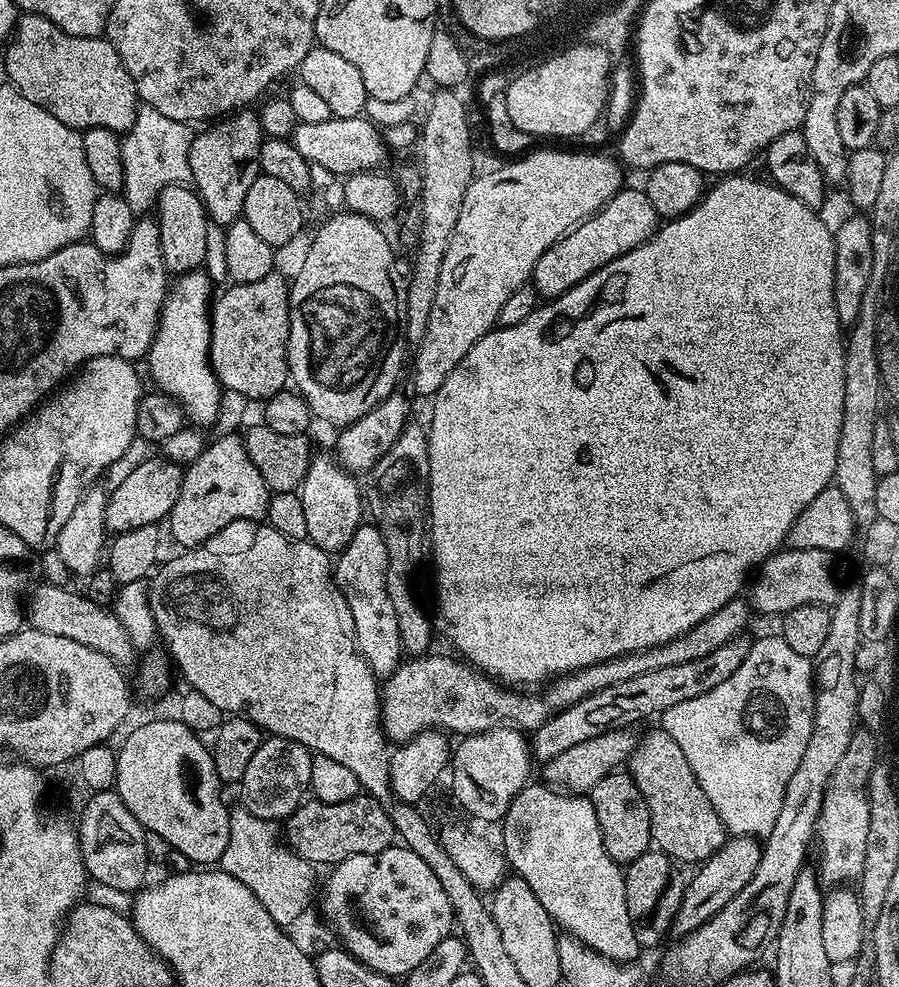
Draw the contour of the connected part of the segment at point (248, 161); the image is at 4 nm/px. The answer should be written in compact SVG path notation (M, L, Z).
M237 110L215 122L209 123L205 132L197 131L192 137L190 146L190 174L194 191L200 195L200 201L208 211L208 219L213 224L227 226L241 219L246 194L250 186L254 186L260 171L260 145L265 139L264 131L260 128L257 113L252 110Z

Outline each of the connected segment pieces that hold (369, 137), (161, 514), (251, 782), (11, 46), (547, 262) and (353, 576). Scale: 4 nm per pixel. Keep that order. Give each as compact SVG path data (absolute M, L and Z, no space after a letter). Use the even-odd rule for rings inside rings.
M363 115L354 118L338 118L333 116L326 122L297 123L296 129L290 136L292 145L302 154L309 165L324 166L333 172L336 178L347 178L355 172L366 172L381 167L380 163L390 153L381 129Z
M155 459L142 461L133 472L121 478L116 489L111 489L106 506L106 529L109 533L138 530L138 526L159 525L167 521L174 502L178 502L178 490L184 474L181 465L173 460Z
M274 735L264 738L238 783L238 789L244 795L243 807L263 820L283 821L299 807L309 791L312 758L313 753L296 741Z
M30 12L21 15L3 52L7 83L30 98L34 106L42 106L46 114L54 114L58 122L77 130L105 128L117 134L134 126L136 84L108 39L66 34L45 16Z
M621 187L599 212L595 212L583 224L576 225L567 236L562 236L558 243L550 246L542 258L538 258L531 283L541 297L562 295L614 258L642 246L656 233L658 217L654 206L650 206L650 198L643 187L628 187Z
M361 523L350 542L334 560L334 577L337 587L345 596L350 608L358 650L377 678L387 678L402 662L398 618L394 618L394 606L390 594L386 594L386 542L375 523Z

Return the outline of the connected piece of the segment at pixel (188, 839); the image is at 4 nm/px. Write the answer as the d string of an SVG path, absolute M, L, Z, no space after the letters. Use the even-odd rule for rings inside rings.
M178 718L172 720L148 720L145 724L140 724L128 737L124 740L124 745L119 745L116 761L118 762L118 774L116 775L116 787L114 789L122 798L122 802L126 806L126 810L130 810L130 814L134 814L134 818L138 818L138 822L144 827L145 832L157 832L162 834L162 838L166 838L166 842L172 847L173 852L181 852L186 854L186 858L192 860L196 866L212 866L222 858L222 854L226 850L226 842L230 842L230 808L224 805L224 800L220 797L222 783L218 774L215 773L215 763L212 761L212 754L209 745L203 744L201 737L192 729L186 727Z

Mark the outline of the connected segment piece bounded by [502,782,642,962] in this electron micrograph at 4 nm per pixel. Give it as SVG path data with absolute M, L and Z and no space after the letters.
M532 782L525 786L514 802L510 802L508 813L504 815L502 851L505 861L511 871L521 876L530 890L534 890L534 898L542 902L552 923L567 935L580 940L599 956L617 962L635 961L635 956L641 955L642 949L638 938L634 938L634 926L630 926L630 910L626 910L624 868L614 863L610 854L606 854L606 846L602 846L602 830L598 826L598 814L594 814L591 799L584 794L569 794L540 784Z

